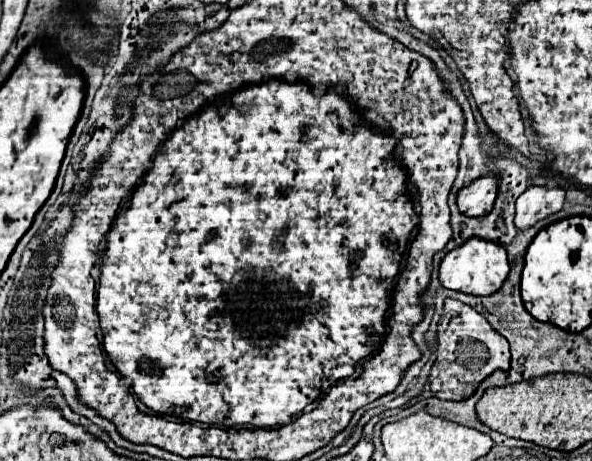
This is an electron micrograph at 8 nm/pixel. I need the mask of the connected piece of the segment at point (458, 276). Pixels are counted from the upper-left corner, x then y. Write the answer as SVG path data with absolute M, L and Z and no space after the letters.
M472 236L472 240L466 240L460 248L454 248L448 252L440 262L440 284L450 290L460 290L466 294L476 296L490 296L494 294L506 280L510 272L506 248L496 242L480 240L478 236Z

